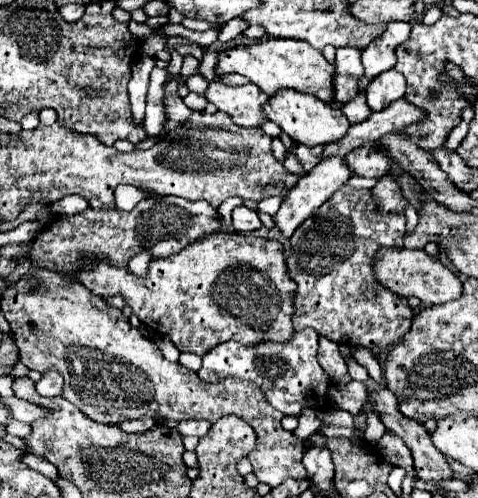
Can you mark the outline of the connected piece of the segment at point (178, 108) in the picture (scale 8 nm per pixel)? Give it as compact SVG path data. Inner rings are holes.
M164 92L164 112L166 112L166 124L164 124L166 130L174 130L182 122L186 122L188 116L192 114L192 110L186 108L186 104L178 94L168 92Z

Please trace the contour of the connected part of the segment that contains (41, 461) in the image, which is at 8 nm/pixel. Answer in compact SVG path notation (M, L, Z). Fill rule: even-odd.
M24 454L22 461L30 468L50 478L53 482L56 482L60 477L57 468L45 458L40 458L32 454Z

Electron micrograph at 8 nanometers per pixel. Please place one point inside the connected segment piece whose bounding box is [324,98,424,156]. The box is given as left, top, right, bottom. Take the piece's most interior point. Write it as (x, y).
(400, 114)

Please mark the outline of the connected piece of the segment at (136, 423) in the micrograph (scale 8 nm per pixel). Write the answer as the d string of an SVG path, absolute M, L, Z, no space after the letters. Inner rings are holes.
M142 418L142 420L126 420L120 424L120 428L124 432L146 432L154 426L154 420L152 418Z

